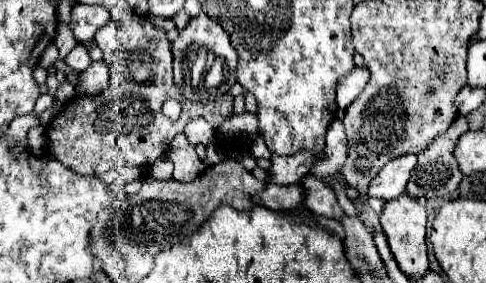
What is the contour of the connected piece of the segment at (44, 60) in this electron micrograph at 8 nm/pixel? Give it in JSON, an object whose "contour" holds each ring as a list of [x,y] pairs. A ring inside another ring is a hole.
{"contour":[[[49,45],[49,47],[45,49],[45,53],[41,55],[41,59],[39,59],[39,65],[47,69],[49,65],[53,65],[53,63],[57,61],[57,57],[59,57],[59,51],[57,51],[57,47],[55,47],[55,45]]]}

